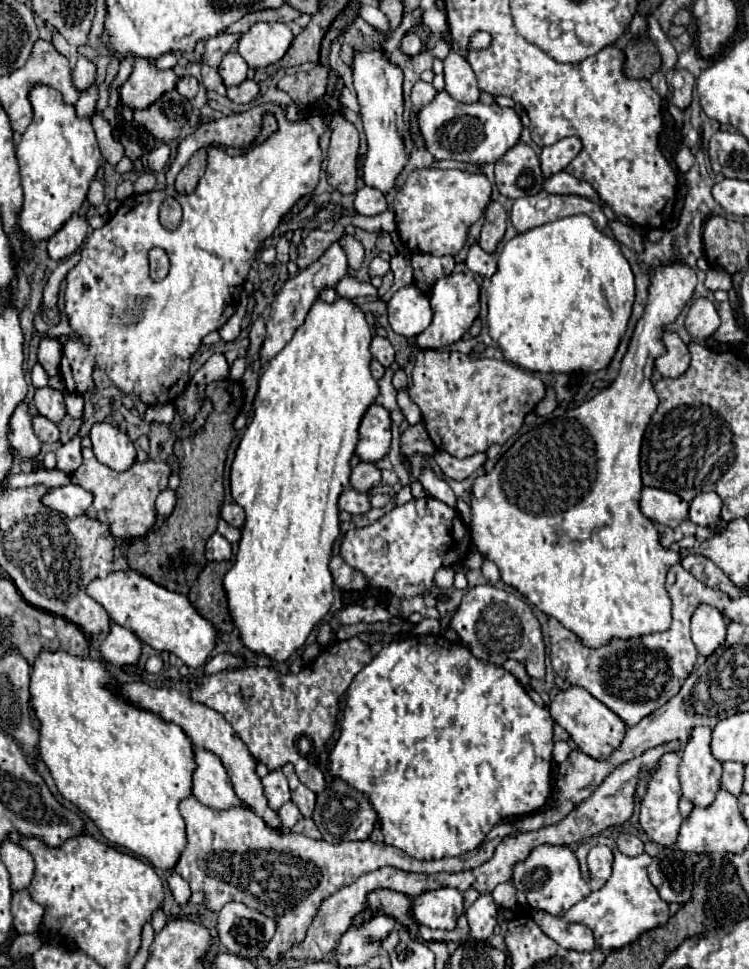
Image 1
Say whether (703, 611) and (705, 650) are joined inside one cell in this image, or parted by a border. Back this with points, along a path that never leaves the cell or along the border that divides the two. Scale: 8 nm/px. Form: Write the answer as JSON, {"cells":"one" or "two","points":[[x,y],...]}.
{"cells":"one","points":[[709,631]]}

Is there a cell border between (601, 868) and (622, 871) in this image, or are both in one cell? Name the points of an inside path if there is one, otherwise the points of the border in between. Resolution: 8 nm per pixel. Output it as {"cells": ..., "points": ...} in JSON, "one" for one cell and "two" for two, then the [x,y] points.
{"cells":"two","points":[[563,917],[563,914],[573,904],[583,900],[589,894],[599,891],[611,877],[614,860],[612,850],[605,845],[596,845],[593,848]]}

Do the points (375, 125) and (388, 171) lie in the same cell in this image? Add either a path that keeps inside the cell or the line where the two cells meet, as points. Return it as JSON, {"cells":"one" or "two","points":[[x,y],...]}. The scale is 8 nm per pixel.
{"cells":"one","points":[[384,148]]}

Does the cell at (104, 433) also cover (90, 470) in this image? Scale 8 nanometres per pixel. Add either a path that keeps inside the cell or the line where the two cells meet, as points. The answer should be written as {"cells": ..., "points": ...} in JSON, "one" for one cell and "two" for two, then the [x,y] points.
{"cells":"two","points":[[92,448],[99,462],[102,462],[103,464],[105,464],[105,466],[109,466],[109,468],[112,468],[116,471],[128,470],[136,461]]}

